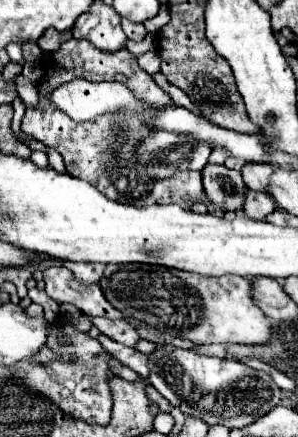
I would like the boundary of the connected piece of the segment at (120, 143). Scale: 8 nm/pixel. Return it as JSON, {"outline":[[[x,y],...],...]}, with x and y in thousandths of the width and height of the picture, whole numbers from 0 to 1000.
{"outline":[[[134,222],[128,245],[87,249],[74,272],[74,300],[188,341],[208,355],[221,391],[242,405],[295,414],[362,455],[443,465],[456,474],[517,465],[591,465],[611,478],[638,478],[664,460],[705,469],[678,432],[671,391],[584,396],[584,405],[557,414],[517,414],[490,396],[477,396],[477,382],[463,373],[443,373],[436,341],[450,336],[450,323],[510,304],[477,286],[477,277],[463,277],[463,268],[423,268],[423,259],[356,259],[342,268],[322,268],[315,277],[255,281],[235,277],[235,268],[221,268],[215,259],[195,259],[195,249],[181,249],[181,240],[154,231],[154,222]]]}

